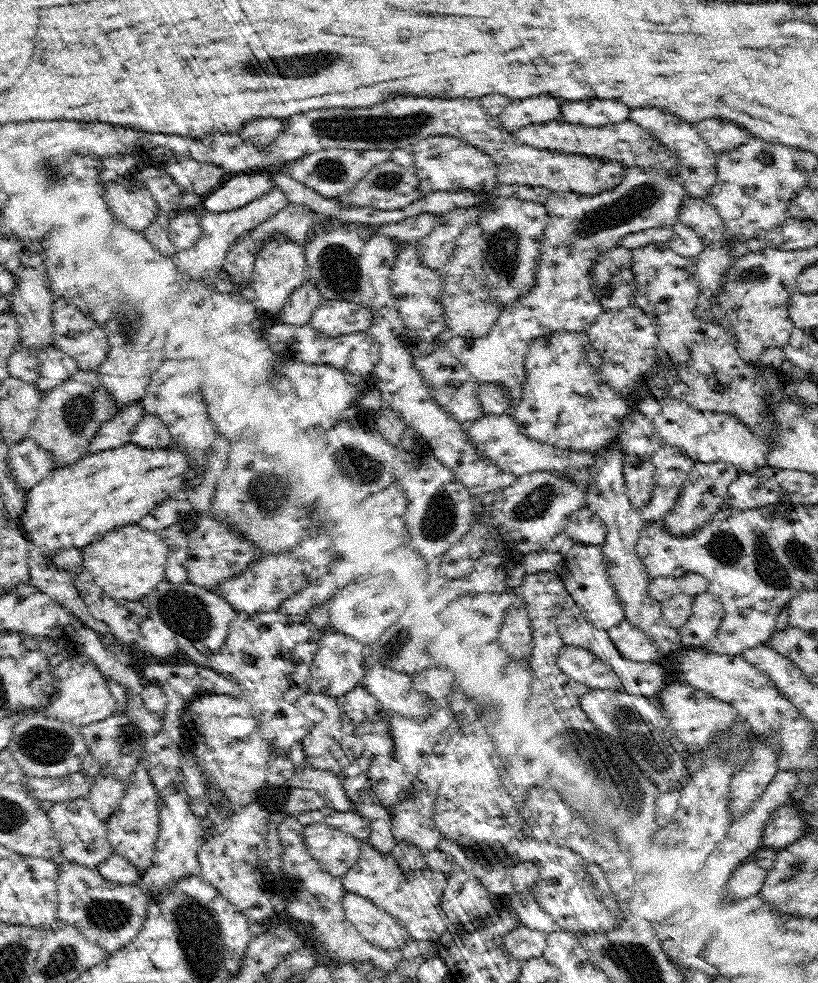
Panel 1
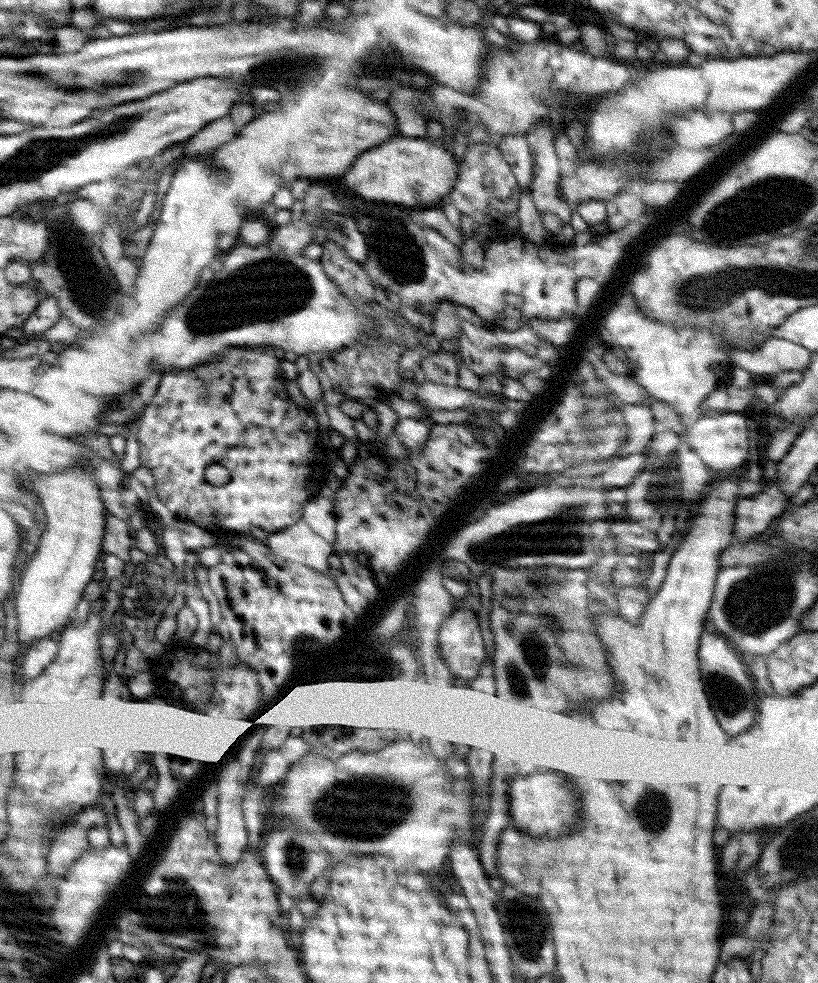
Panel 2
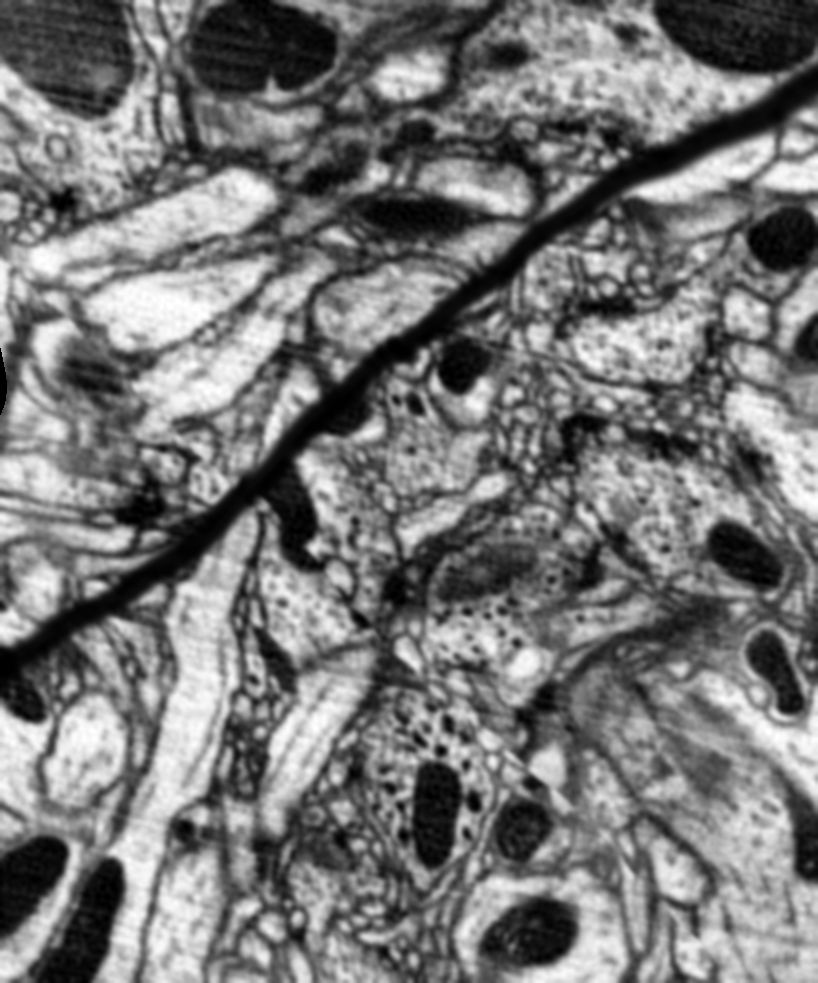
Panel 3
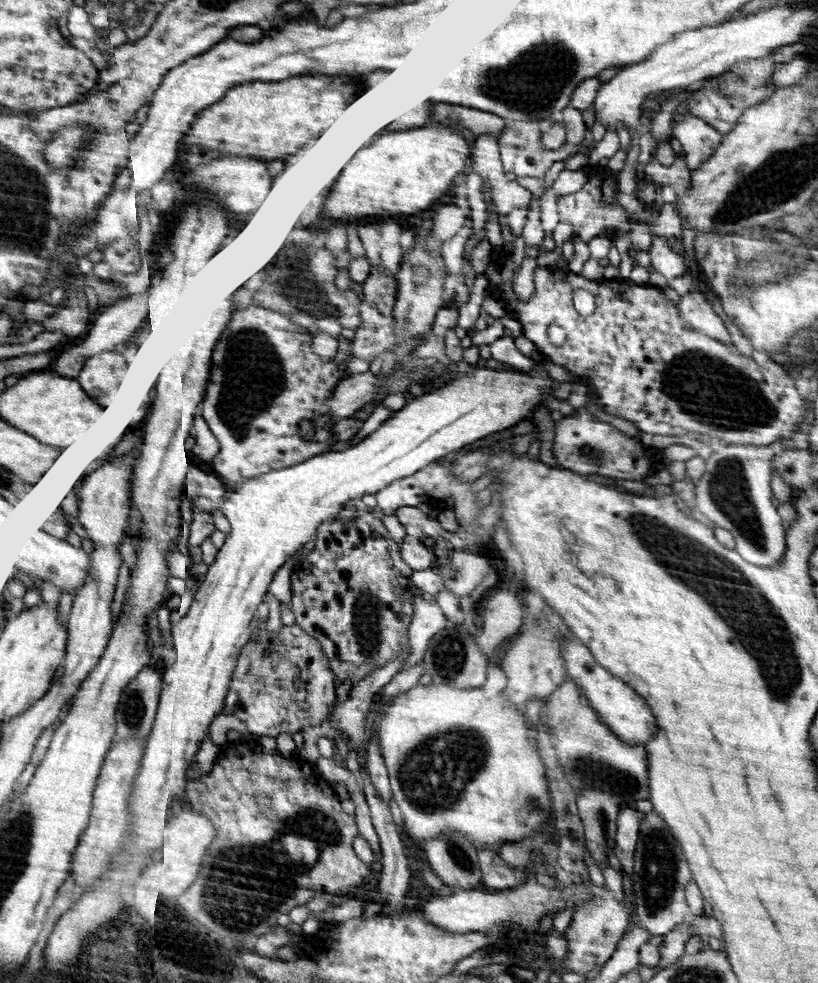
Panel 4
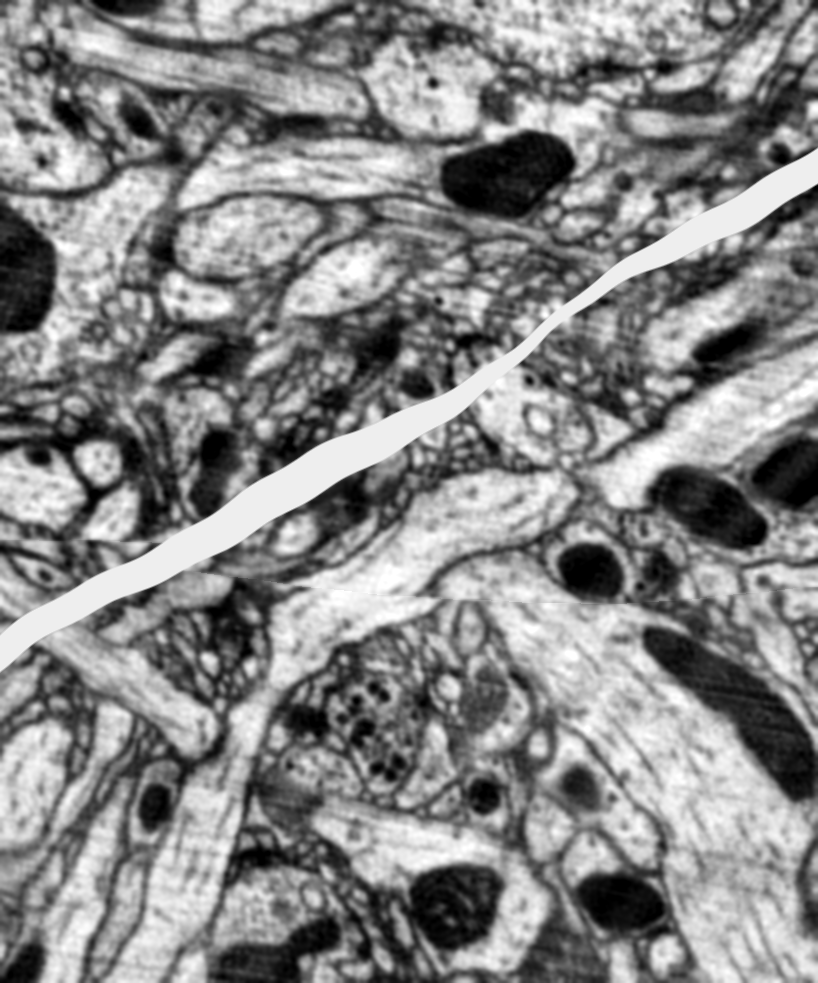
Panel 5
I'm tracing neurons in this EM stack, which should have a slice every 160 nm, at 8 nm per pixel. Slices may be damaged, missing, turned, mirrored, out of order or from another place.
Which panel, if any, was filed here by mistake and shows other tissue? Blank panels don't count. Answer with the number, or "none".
1

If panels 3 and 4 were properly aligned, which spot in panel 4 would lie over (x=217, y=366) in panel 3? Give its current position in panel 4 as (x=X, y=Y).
(x=129, y=197)

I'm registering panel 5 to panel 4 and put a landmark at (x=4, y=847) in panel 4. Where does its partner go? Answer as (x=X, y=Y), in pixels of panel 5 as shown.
(x=35, y=936)

